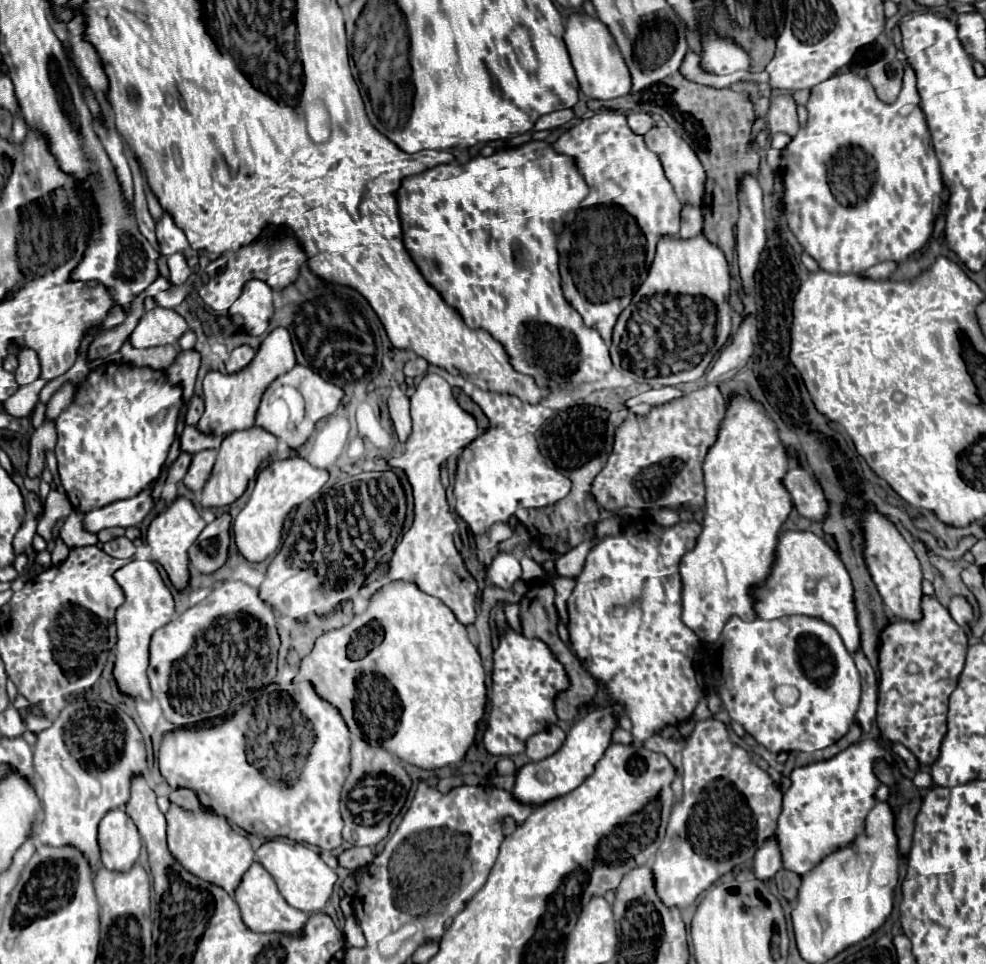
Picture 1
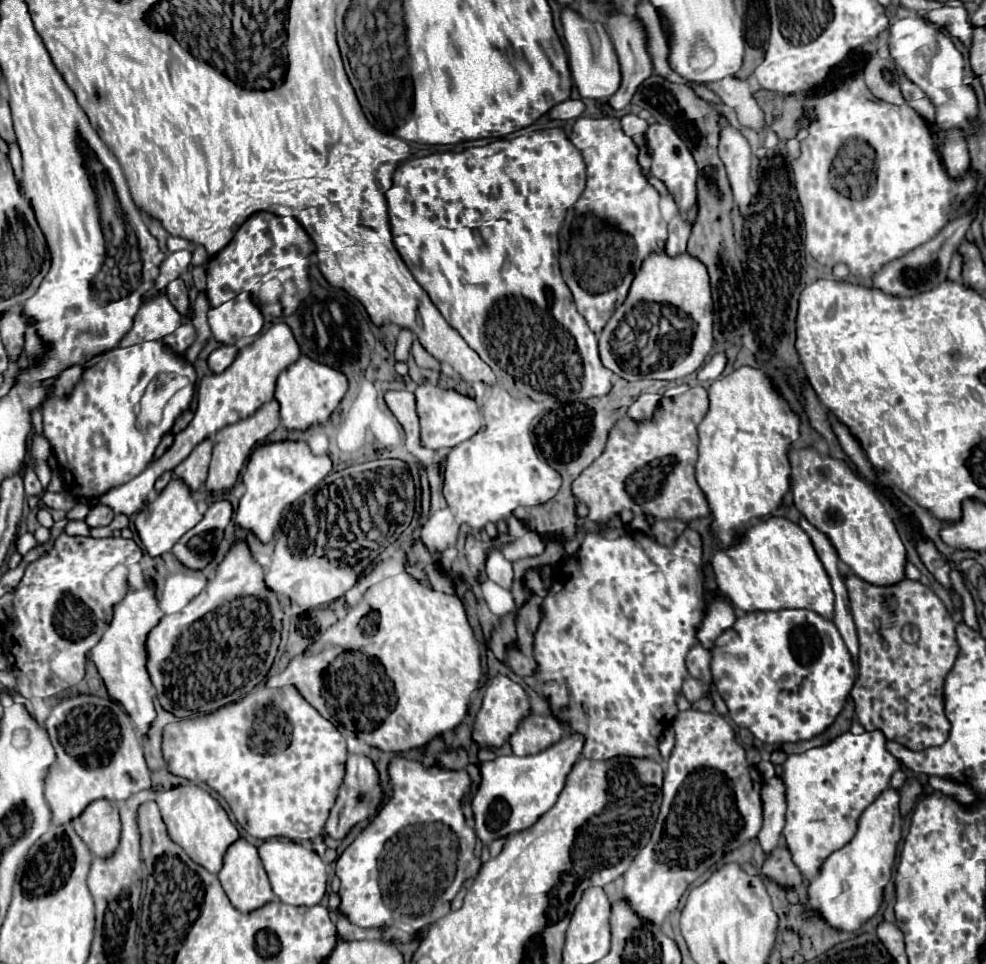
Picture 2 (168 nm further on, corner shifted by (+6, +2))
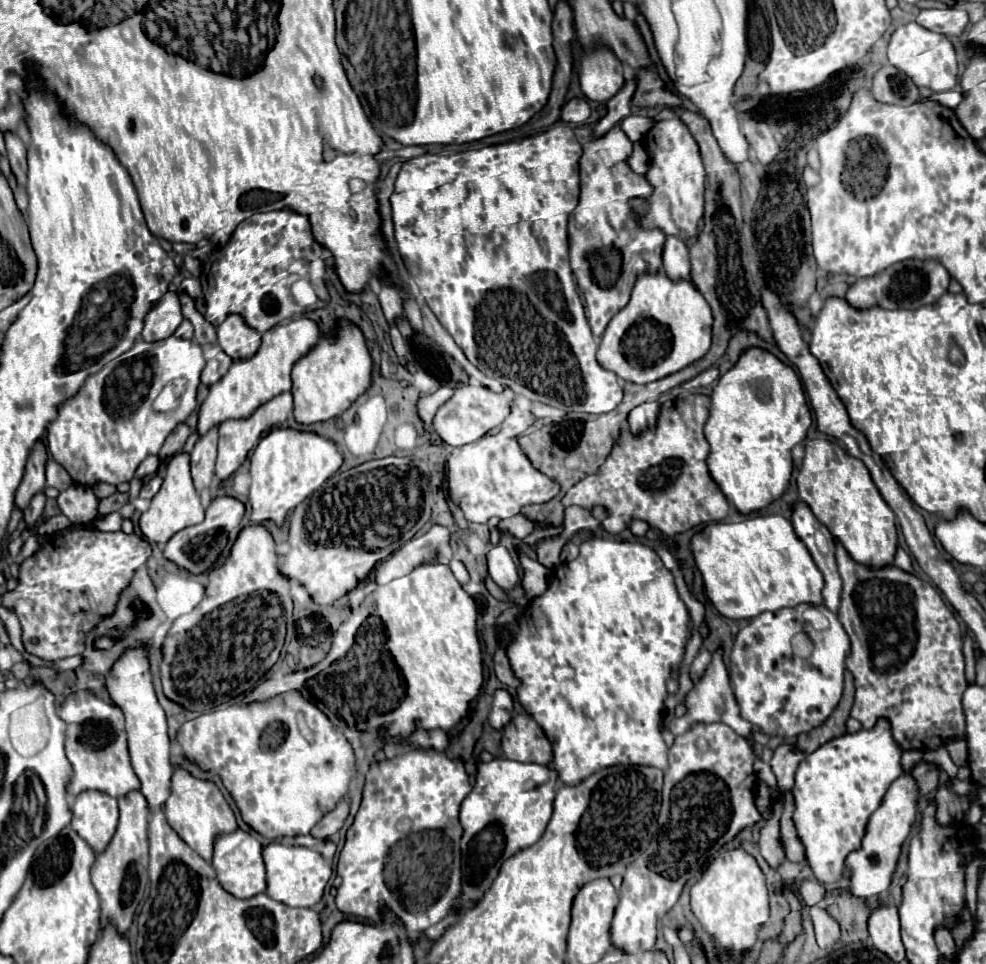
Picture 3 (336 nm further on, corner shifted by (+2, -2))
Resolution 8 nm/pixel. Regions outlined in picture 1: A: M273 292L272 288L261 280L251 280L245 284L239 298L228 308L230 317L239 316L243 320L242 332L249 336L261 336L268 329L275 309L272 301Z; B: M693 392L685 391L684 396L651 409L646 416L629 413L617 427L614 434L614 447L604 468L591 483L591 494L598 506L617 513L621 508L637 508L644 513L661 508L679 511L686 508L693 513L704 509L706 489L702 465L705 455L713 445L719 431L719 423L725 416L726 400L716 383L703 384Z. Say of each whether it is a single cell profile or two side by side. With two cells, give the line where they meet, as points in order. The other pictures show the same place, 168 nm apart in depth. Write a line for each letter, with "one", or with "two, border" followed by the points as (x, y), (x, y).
A: one
B: one

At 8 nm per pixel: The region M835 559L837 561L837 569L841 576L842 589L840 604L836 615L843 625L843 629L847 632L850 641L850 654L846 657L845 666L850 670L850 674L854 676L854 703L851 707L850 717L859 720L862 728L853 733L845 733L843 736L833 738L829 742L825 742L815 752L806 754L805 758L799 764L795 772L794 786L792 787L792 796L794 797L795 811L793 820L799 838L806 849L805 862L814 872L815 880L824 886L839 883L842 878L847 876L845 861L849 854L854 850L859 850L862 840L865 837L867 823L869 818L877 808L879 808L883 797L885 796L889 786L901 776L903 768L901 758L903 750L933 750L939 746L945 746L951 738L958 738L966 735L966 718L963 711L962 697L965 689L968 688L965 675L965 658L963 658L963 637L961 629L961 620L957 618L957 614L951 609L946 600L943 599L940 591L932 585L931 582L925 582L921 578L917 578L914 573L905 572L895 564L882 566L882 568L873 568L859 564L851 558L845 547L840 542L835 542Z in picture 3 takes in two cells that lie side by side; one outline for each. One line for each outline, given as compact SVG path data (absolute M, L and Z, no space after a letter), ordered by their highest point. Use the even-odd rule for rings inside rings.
M835 542L835 559L842 589L836 615L847 632L850 654L845 666L854 676L854 703L850 717L859 720L862 728L873 728L878 718L888 718L893 739L905 750L933 750L945 746L951 738L966 735L966 718L962 697L968 688L963 658L961 620L940 591L931 582L905 572L895 564L873 568L851 558L840 542Z
M881 717L873 728L861 728L825 742L799 764L792 787L793 820L806 849L805 862L822 885L839 883L847 876L846 858L861 848L871 814L903 772L903 750L893 739L890 720Z

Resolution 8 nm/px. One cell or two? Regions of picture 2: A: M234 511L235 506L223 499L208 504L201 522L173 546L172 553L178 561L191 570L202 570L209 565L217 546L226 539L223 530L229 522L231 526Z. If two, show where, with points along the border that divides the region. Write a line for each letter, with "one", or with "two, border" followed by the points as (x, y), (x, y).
A: one

